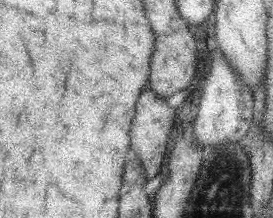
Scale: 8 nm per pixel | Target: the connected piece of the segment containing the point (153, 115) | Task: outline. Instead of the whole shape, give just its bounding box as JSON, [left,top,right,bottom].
[131,86,175,179]

